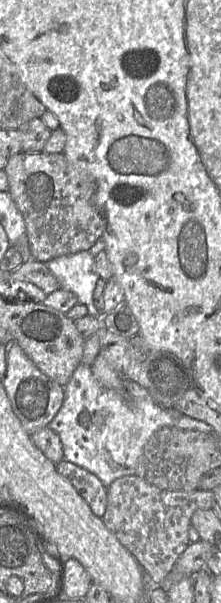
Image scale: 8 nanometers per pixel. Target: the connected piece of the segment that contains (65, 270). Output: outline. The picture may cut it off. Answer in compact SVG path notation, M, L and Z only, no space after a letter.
M89 251L63 255L45 263L55 275L60 289L74 293L79 303L88 308L88 314L101 318L93 303L93 293L100 278L94 267L94 256Z

